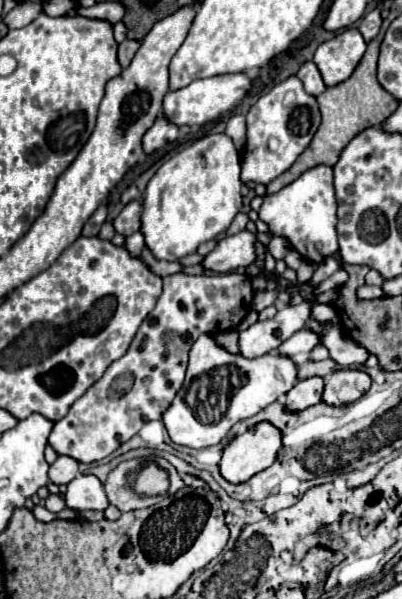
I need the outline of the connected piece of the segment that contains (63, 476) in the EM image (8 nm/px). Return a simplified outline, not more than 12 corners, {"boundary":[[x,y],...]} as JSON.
{"boundary":[[58,456],[48,472],[54,484],[68,484],[78,474],[72,456]]}

